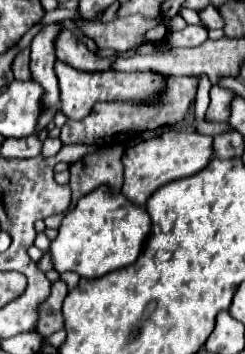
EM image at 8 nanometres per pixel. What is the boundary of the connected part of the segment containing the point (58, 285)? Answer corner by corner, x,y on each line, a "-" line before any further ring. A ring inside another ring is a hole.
57,279
51,285
51,295
37,309
39,319
37,319
37,327
35,329
37,329
39,335
49,337
55,331
59,331
59,329
65,327
65,319
63,319
63,313
61,313
61,305
63,305
65,295
67,295
65,283
61,279

